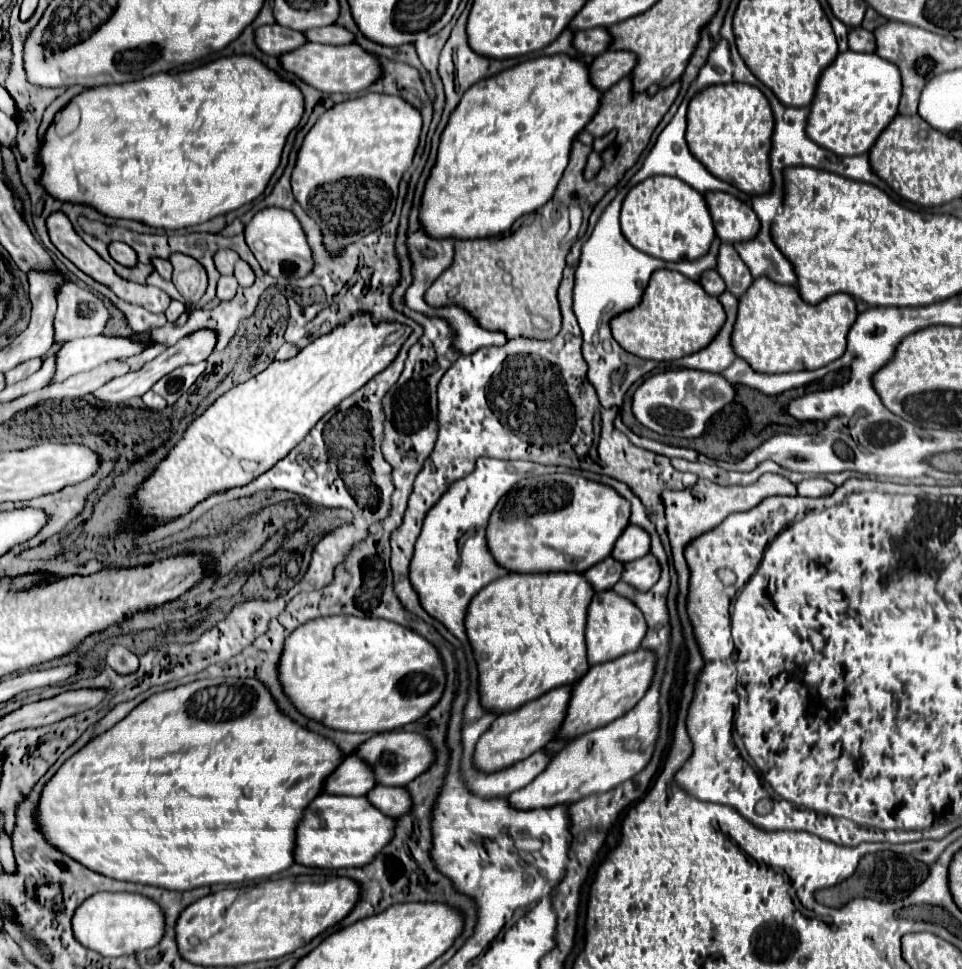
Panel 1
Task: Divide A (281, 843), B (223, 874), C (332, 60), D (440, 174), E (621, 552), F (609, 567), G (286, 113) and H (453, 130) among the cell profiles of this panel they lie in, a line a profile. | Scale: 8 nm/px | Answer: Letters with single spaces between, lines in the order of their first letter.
A B
C
D H
E
F
G

